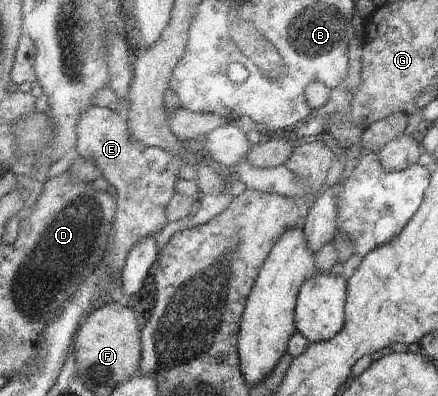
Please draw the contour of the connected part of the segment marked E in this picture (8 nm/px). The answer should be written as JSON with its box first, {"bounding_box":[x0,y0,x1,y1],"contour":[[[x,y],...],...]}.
{"bounding_box":[74,105,208,279],"contour":[[[97,105],[79,115],[76,136],[78,141],[74,152],[92,161],[102,177],[111,184],[111,191],[115,195],[117,208],[106,251],[106,269],[114,271],[112,276],[119,279],[131,248],[139,240],[157,234],[168,223],[166,208],[176,193],[174,186],[179,179],[176,175],[179,167],[189,162],[199,165],[208,160],[185,150],[175,155],[159,147],[147,147],[143,142],[131,139],[124,114]]]}

